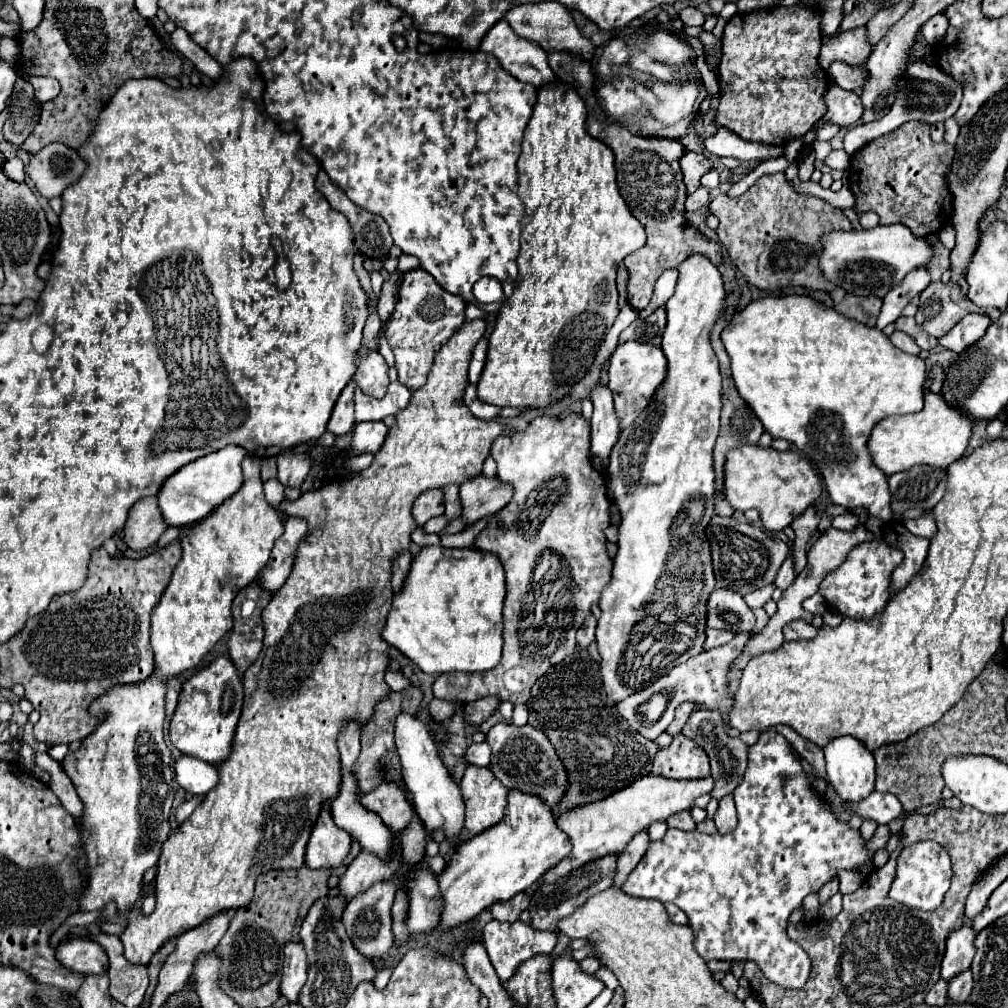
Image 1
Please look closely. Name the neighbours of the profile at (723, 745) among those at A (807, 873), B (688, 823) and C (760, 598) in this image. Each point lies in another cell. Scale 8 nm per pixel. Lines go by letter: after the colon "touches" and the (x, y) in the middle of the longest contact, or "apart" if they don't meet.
A: touches (745, 770)
B: apart
C: apart

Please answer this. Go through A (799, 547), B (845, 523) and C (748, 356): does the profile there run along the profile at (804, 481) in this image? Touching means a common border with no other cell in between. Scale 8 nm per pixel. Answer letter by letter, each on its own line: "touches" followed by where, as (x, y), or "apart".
A: touches (801, 513)
B: apart
C: touches (810, 461)

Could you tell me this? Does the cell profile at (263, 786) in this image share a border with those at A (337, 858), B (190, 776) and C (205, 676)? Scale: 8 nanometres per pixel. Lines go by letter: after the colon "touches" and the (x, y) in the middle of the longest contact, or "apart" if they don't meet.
A: touches (312, 828)
B: touches (216, 784)
C: touches (237, 721)

